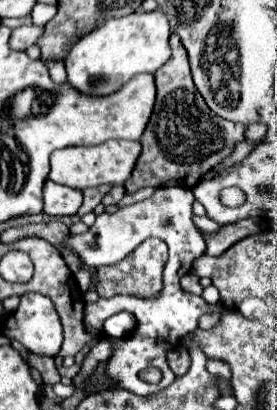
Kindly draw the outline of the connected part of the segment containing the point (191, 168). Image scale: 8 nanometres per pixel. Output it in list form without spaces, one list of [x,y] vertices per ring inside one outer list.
[[[177,32],[171,34],[169,44],[173,54],[155,72],[157,102],[149,118],[149,124],[141,136],[143,152],[135,164],[133,176],[125,182],[127,194],[133,194],[135,190],[145,186],[193,188],[207,170],[215,168],[215,164],[225,160],[233,152],[233,148],[243,140],[245,124],[223,120],[213,110],[209,110],[203,96],[197,92],[191,78],[187,52]]]

